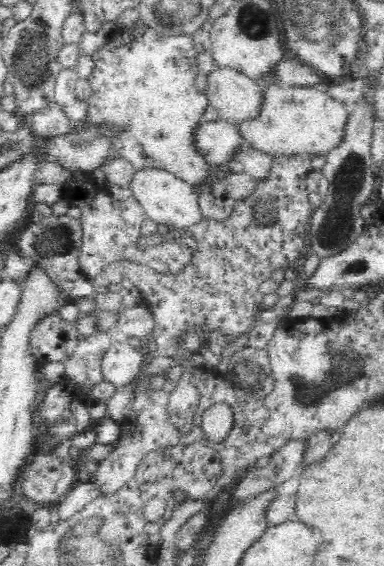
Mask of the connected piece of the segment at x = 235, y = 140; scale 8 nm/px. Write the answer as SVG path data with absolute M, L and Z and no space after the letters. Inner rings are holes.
M220 118L201 119L193 127L191 137L196 152L218 172L243 143L235 122Z

